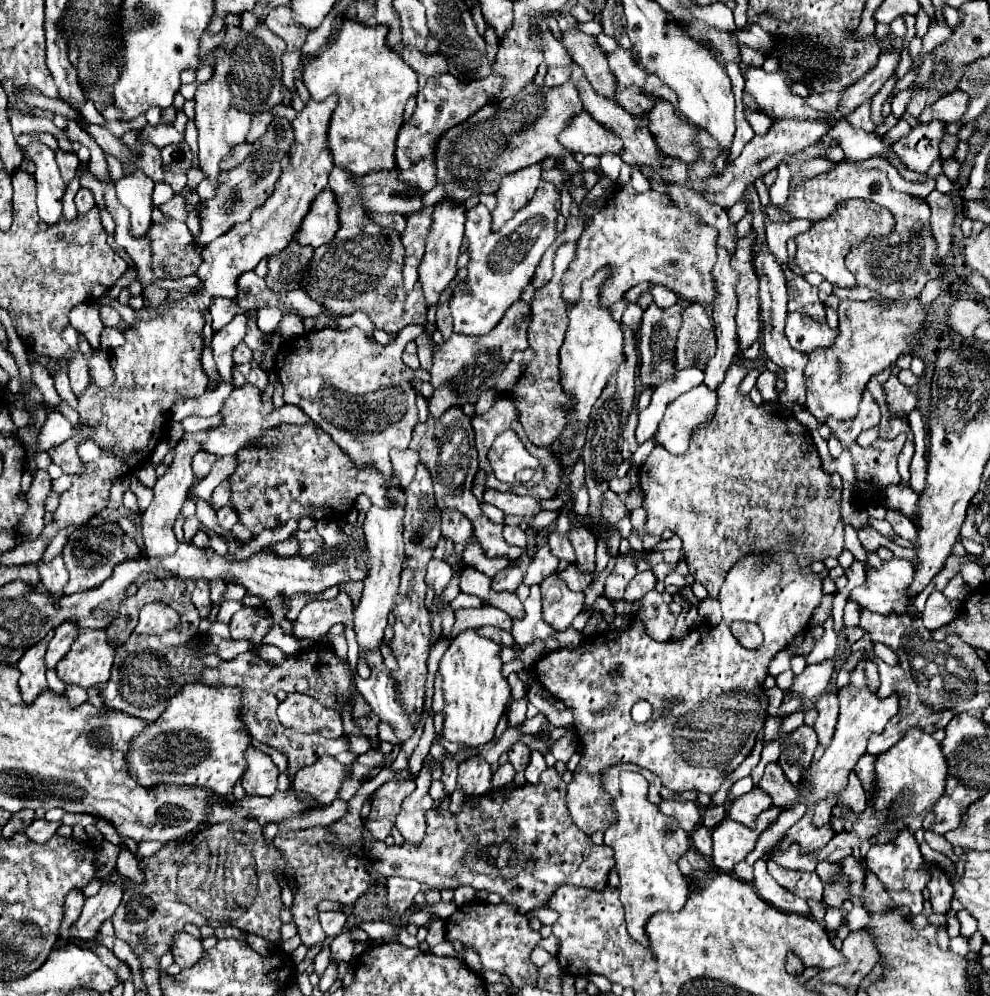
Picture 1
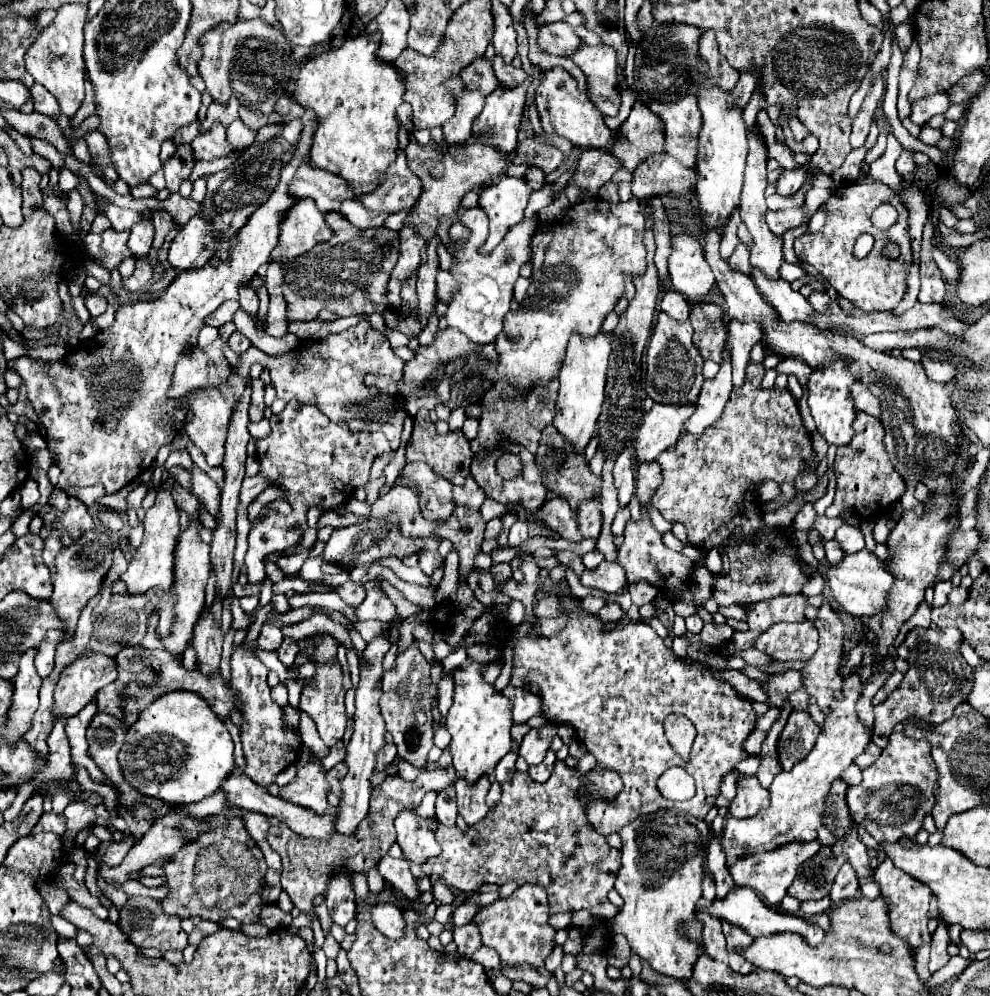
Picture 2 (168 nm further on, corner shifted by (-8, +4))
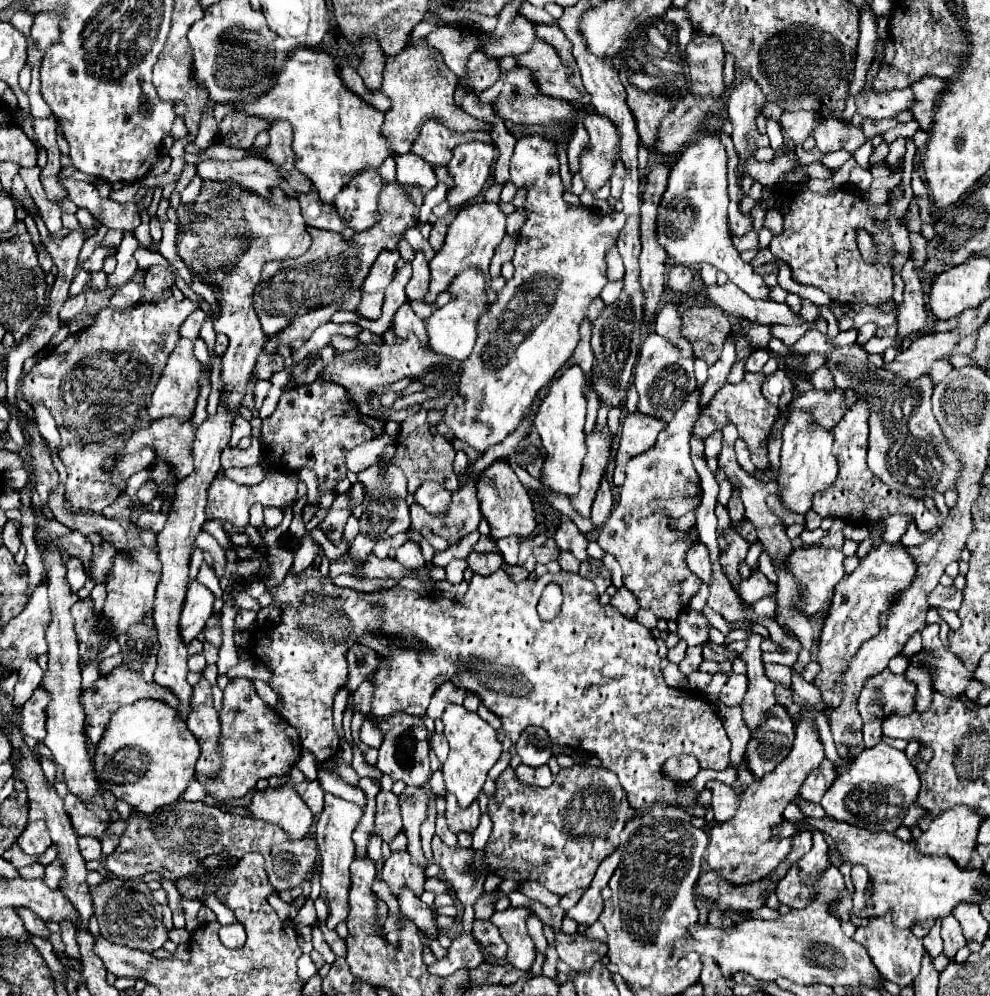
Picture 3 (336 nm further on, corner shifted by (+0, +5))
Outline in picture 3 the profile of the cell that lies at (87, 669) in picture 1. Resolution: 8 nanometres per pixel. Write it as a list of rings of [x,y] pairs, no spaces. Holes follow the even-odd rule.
[[[36,689],[34,695],[24,703],[24,711],[22,711],[22,731],[24,735],[42,741],[44,739],[44,725],[46,725],[46,717],[44,717],[44,709],[48,707],[48,691],[46,689]]]

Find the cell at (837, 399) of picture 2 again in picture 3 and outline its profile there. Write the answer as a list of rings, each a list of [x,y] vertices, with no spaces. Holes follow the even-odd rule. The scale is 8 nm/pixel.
[[[792,409],[790,421],[786,423],[782,433],[782,441],[782,475],[778,479],[778,485],[782,487],[780,497],[790,511],[806,513],[812,505],[812,497],[818,491],[824,491],[836,479],[838,461],[832,453],[834,435],[832,431],[826,431],[822,425],[816,425],[814,417],[806,413],[806,409]]]

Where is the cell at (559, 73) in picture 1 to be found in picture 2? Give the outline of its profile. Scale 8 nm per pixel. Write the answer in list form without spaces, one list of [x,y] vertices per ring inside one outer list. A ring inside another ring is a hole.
[[[560,66],[548,70],[544,80],[536,88],[536,108],[538,108],[542,130],[548,134],[564,136],[574,146],[600,150],[600,148],[610,148],[615,140],[615,132],[604,124],[602,114],[596,110],[596,106],[588,102],[586,94],[582,94],[576,88],[576,80]]]

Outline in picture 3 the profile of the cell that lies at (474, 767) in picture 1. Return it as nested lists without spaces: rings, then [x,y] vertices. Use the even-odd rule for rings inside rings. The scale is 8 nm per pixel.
[[[446,793],[446,819],[448,819],[448,827],[454,833],[460,831],[472,833],[478,827],[478,817],[480,817],[478,801],[474,801],[470,807],[460,807],[456,797],[452,797],[452,793]]]

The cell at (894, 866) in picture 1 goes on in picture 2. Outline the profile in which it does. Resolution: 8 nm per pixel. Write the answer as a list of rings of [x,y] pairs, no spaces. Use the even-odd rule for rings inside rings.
[[[884,860],[874,874],[876,882],[882,888],[882,896],[888,904],[888,916],[890,916],[890,930],[904,938],[910,946],[912,952],[916,952],[920,946],[930,944],[930,932],[928,932],[928,888],[920,886],[914,878],[908,878],[902,870],[896,870],[896,866],[892,866],[892,860]]]

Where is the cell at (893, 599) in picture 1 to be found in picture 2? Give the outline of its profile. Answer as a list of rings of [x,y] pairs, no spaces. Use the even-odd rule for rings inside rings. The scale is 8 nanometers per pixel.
[[[862,548],[860,552],[854,552],[854,554],[846,554],[838,564],[828,564],[824,578],[828,582],[828,588],[832,590],[834,600],[854,618],[874,616],[880,610],[884,610],[886,590],[888,590],[888,586],[892,586],[892,574],[888,574],[880,566],[880,560],[866,548]]]

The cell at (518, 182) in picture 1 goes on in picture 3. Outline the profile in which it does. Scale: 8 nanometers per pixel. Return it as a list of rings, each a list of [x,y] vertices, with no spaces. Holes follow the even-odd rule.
[[[474,203],[474,205],[464,205],[460,209],[450,211],[450,229],[446,235],[446,243],[440,253],[430,261],[430,291],[426,295],[426,303],[434,303],[436,295],[440,291],[446,291],[452,279],[468,269],[468,267],[478,267],[484,273],[488,273],[490,259],[494,257],[494,249],[500,245],[500,241],[506,235],[506,215],[502,213],[498,203]]]

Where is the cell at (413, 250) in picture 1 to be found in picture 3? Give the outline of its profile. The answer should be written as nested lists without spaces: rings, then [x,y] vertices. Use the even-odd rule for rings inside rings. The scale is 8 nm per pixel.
[[[384,251],[378,255],[374,267],[370,269],[368,277],[364,279],[364,293],[362,303],[358,307],[358,313],[366,319],[378,319],[382,315],[382,303],[384,303],[384,291],[394,279],[394,271],[401,269],[405,262],[400,260],[398,251]]]

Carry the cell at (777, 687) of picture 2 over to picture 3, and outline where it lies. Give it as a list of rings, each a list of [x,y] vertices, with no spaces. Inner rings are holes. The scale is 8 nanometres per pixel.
[[[730,675],[726,685],[720,691],[720,701],[730,707],[742,705],[746,691],[748,691],[748,677],[746,675]]]

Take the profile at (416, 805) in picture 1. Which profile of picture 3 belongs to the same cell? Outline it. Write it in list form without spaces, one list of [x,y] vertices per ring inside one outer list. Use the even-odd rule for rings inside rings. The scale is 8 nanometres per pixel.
[[[408,849],[392,851],[388,861],[382,867],[382,879],[388,883],[394,895],[400,895],[402,887],[410,887],[416,895],[424,891],[424,867],[412,863]]]

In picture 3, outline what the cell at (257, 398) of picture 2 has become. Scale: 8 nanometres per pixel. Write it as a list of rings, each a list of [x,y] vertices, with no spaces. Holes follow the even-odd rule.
[[[236,417],[236,425],[232,425],[232,439],[230,439],[230,445],[236,447],[238,441],[242,437],[250,437],[252,433],[252,427],[250,427],[250,421],[242,419],[242,417]]]

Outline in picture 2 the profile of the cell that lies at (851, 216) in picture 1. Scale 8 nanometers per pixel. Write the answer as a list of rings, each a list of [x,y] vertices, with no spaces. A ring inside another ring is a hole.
[[[858,178],[850,186],[840,186],[834,190],[834,194],[822,204],[826,212],[826,224],[818,232],[806,232],[800,238],[794,240],[794,252],[798,258],[816,272],[820,272],[830,286],[838,292],[838,296],[850,300],[856,308],[862,308],[864,312],[876,312],[876,310],[892,310],[900,304],[900,300],[906,294],[906,274],[908,266],[912,262],[912,248],[910,248],[910,236],[908,236],[908,212],[902,204],[902,200],[882,182],[876,182],[874,178]],[[882,202],[892,204],[898,210],[898,220],[888,230],[878,230],[870,222],[870,214],[876,206]],[[860,234],[872,234],[874,236],[874,250],[862,258],[856,260],[852,254],[854,242]],[[888,240],[894,240],[900,246],[900,258],[888,260],[882,256],[882,248]]]

